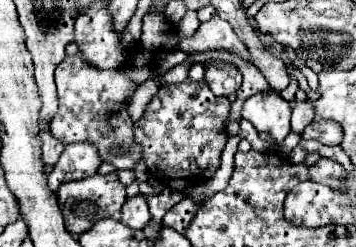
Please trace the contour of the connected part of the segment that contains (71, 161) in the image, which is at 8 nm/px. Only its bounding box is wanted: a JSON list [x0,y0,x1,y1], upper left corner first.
[48,144,100,194]

